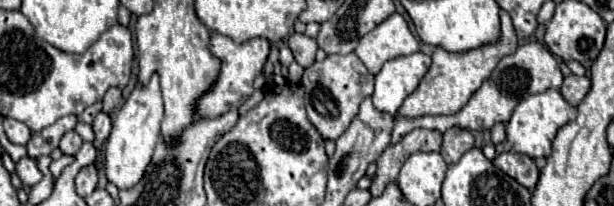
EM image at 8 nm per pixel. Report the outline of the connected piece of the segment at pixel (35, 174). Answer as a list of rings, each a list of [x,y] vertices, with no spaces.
[[[30,156],[20,158],[16,162],[16,174],[20,176],[24,186],[34,186],[42,180],[42,172],[38,168],[38,162],[36,162],[36,158],[30,158]]]

